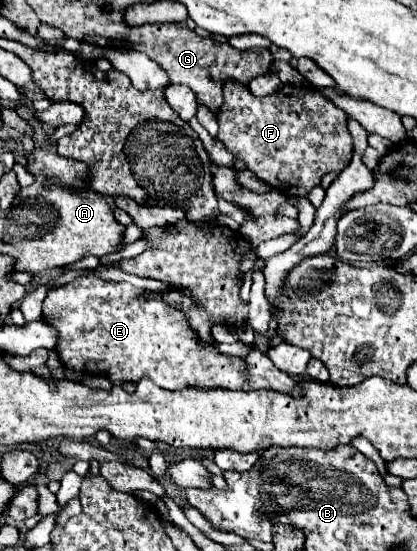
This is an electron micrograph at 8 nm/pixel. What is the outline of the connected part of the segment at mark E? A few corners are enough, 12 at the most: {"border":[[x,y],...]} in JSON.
{"border":[[82,275],[42,319],[74,373],[250,391],[244,359],[202,343],[142,289]]}

